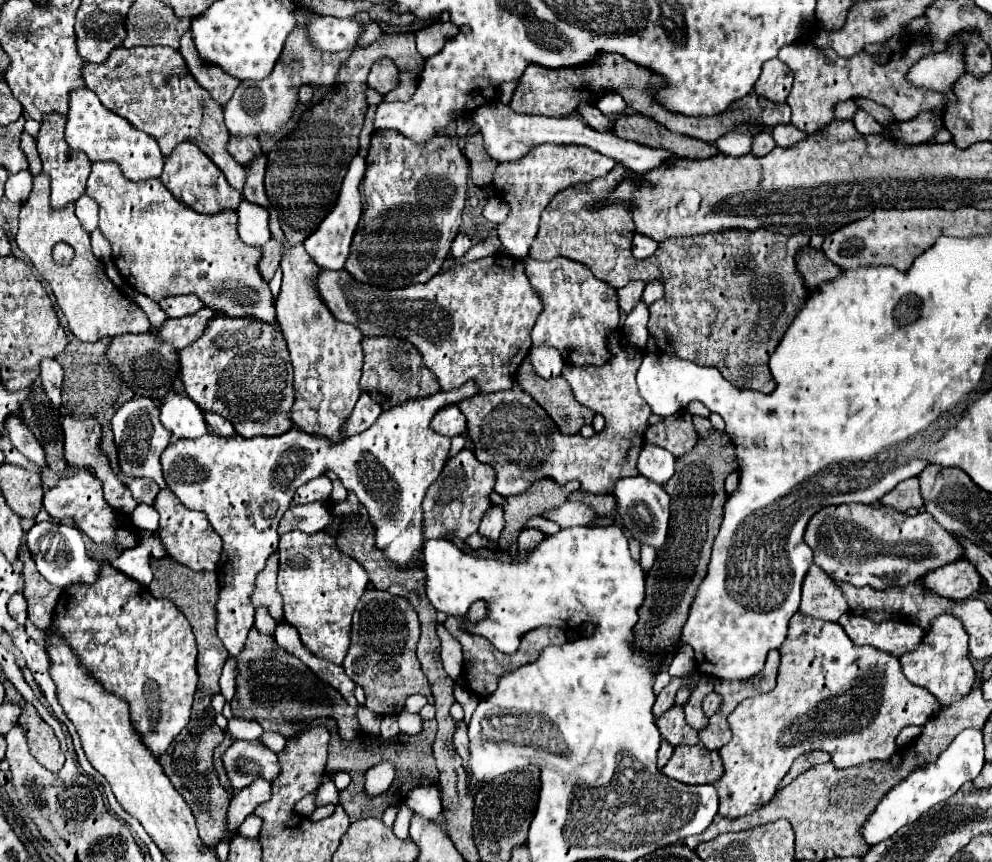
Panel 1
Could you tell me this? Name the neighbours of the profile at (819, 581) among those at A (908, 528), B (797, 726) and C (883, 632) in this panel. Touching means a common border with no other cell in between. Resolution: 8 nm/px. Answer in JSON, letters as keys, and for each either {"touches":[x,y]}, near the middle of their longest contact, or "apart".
{"A":{"touches":[825,572]},"B":{"touches":[817,617]},"C":{"touches":[842,615]}}

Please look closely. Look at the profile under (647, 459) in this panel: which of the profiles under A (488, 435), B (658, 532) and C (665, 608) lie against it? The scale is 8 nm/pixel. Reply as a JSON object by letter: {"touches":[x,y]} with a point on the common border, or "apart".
{"A":{"touches":[637,459]},"B":{"touches":[650,479]},"C":{"touches":[672,474]}}

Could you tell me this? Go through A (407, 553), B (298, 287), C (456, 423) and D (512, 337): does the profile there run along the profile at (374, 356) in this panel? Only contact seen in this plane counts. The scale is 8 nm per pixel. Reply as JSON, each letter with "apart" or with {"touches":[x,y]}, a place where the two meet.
{"A":{"touches":[411,399]},"B":{"touches":[362,366]},"C":"apart","D":{"touches":[418,351]}}

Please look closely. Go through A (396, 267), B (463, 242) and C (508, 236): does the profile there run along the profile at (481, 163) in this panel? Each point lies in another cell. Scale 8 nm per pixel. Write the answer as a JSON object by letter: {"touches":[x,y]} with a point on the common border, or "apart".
{"A":{"touches":[468,164]},"B":"apart","C":{"touches":[493,173]}}

